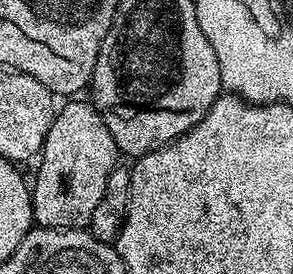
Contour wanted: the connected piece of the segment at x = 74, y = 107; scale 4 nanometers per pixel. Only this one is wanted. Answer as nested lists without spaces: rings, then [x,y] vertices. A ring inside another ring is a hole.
[[[68,98],[64,105],[55,109],[52,125],[44,139],[44,147],[38,157],[40,169],[36,172],[36,184],[31,185],[32,219],[42,228],[79,228],[87,229],[94,209],[106,190],[106,178],[118,167],[118,149],[110,130],[106,130],[106,122],[102,122],[102,114],[96,105],[84,98]]]

